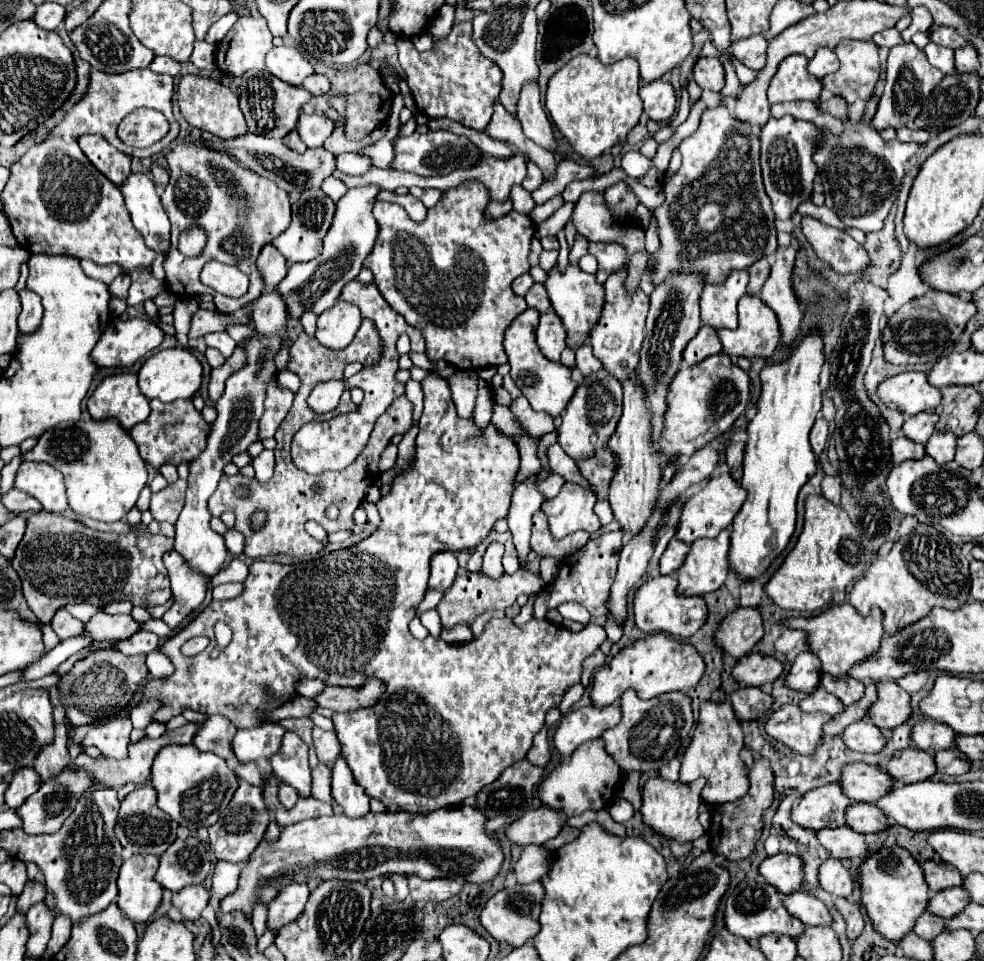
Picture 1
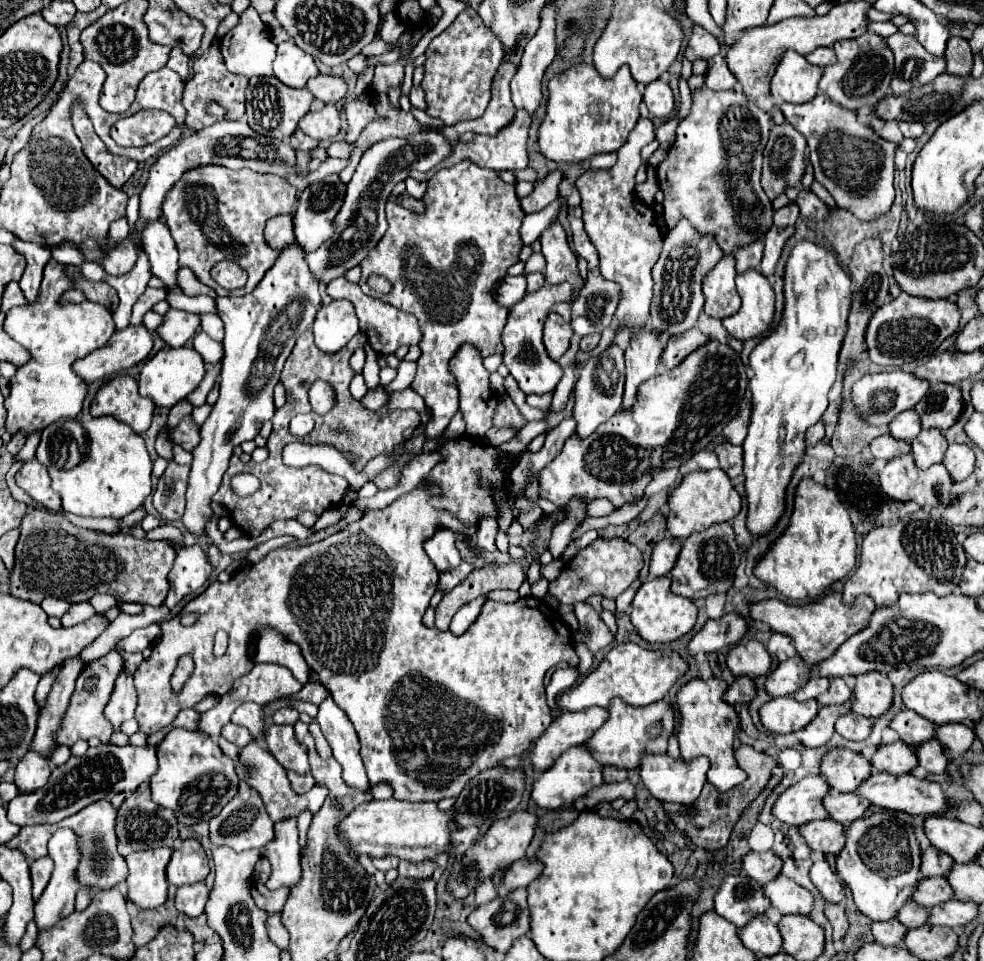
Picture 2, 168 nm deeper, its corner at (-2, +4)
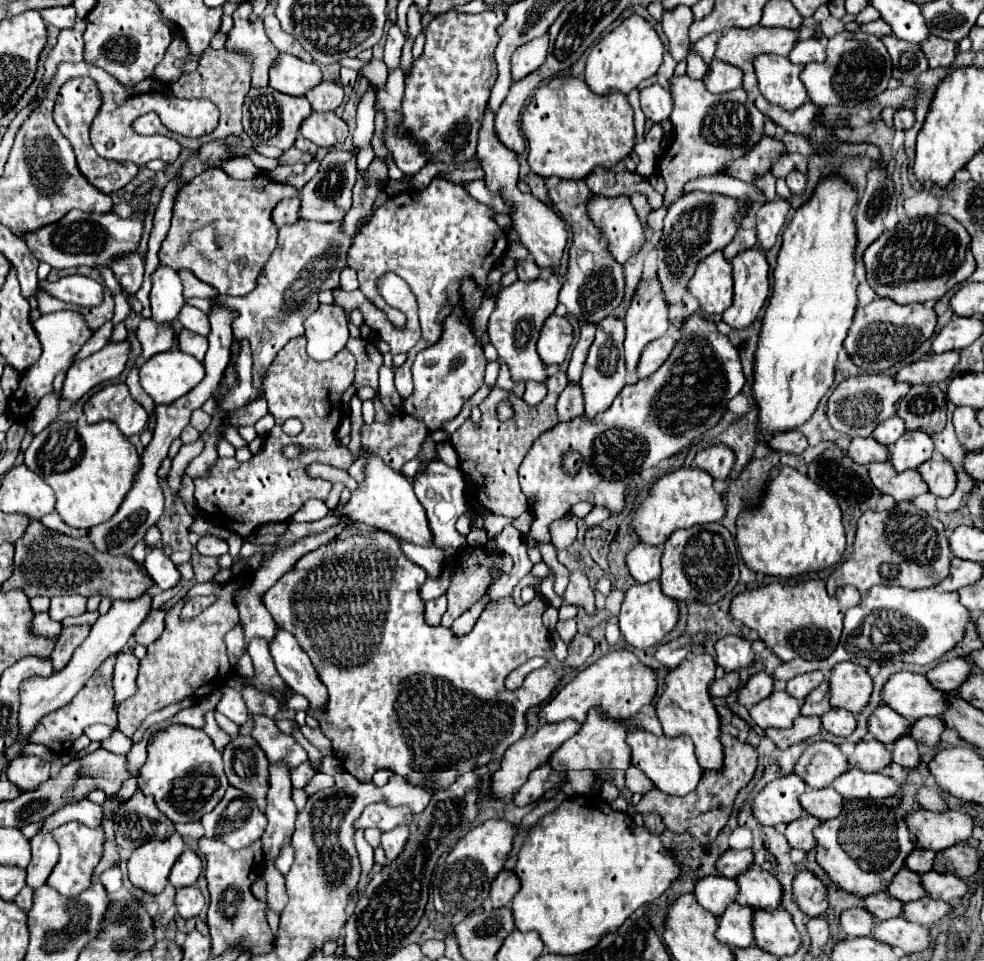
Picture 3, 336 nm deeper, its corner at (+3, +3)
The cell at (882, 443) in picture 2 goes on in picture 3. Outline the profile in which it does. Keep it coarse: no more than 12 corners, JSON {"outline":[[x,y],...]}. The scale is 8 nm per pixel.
{"outline":[[873,437],[851,439],[847,455],[859,465],[885,461],[889,451]]}

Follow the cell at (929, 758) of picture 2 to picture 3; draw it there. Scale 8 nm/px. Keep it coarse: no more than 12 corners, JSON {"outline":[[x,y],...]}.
{"outline":[[899,737],[891,745],[891,759],[905,769],[919,763],[917,743]]}

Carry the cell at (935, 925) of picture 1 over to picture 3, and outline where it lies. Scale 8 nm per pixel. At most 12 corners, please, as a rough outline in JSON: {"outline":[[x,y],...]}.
{"outline":[[871,893],[863,905],[877,921],[899,917],[903,903],[889,893]]}

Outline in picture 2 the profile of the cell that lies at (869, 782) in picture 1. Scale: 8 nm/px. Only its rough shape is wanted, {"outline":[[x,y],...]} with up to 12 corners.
{"outline":[[836,748],[822,760],[822,776],[836,792],[858,792],[872,764]]}

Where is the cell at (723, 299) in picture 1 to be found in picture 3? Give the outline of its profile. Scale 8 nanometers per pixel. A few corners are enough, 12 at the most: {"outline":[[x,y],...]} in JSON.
{"outline":[[721,251],[701,259],[689,291],[703,313],[733,301],[731,263]]}

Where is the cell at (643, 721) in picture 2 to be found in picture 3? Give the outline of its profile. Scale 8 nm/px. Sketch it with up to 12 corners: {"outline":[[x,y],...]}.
{"outline":[[589,709],[581,729],[549,757],[555,771],[623,769],[637,727]]}

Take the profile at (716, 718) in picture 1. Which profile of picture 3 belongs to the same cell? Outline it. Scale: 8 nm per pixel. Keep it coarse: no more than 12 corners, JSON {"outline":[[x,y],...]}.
{"outline":[[715,659],[681,661],[655,711],[689,735],[701,769],[721,769],[719,715],[707,691]]}

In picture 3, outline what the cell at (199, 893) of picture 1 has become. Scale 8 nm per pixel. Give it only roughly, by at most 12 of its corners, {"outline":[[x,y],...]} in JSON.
{"outline":[[181,887],[175,905],[181,917],[195,917],[205,901],[199,887]]}

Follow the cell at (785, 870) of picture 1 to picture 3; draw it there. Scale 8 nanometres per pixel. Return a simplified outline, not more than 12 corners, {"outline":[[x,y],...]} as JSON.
{"outline":[[727,849],[715,867],[721,875],[735,879],[751,867],[751,849]]}

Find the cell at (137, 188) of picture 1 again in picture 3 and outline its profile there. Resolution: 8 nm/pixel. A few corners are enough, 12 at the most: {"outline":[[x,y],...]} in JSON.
{"outline":[[159,265],[153,275],[151,317],[179,315],[183,285],[177,271]]}

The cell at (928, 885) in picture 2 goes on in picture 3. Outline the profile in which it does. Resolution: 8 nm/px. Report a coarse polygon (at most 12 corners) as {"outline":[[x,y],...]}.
{"outline":[[901,869],[887,893],[903,903],[925,897],[921,877]]}

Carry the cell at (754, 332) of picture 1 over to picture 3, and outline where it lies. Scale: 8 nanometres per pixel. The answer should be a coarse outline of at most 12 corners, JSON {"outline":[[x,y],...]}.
{"outline":[[755,245],[733,257],[735,295],[723,321],[749,327],[769,295]]}

